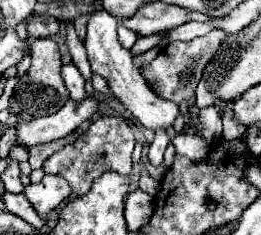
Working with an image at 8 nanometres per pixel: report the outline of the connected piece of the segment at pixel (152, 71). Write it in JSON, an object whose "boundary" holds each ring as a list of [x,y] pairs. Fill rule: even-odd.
{"boundary":[[[212,30],[210,34],[202,36],[202,38],[194,38],[190,42],[170,42],[156,58],[154,62],[150,62],[144,70],[142,76],[156,84],[156,92],[160,94],[160,98],[164,100],[174,100],[176,104],[180,104],[182,100],[186,100],[188,104],[194,102],[194,90],[198,86],[198,80],[202,78],[202,70],[208,62],[208,58],[212,58],[212,52],[220,46],[222,40],[226,40],[228,34],[222,30]]]}

